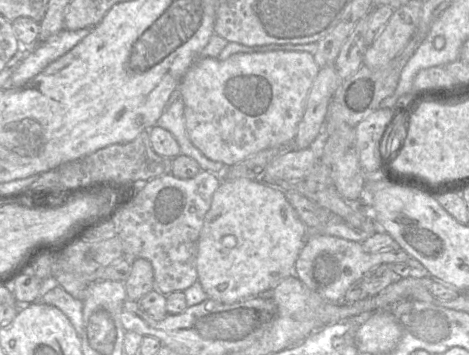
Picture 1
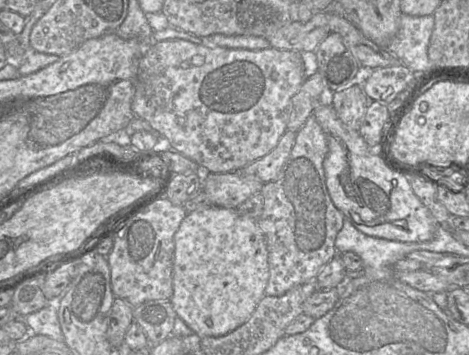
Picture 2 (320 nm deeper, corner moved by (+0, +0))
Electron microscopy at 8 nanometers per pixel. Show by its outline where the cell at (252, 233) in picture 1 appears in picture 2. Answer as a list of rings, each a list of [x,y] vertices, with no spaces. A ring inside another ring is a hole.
[[[211,205],[187,213],[176,231],[170,301],[177,316],[199,336],[219,337],[234,331],[251,317],[265,296],[270,276],[268,250],[257,220],[242,216],[233,208]]]

